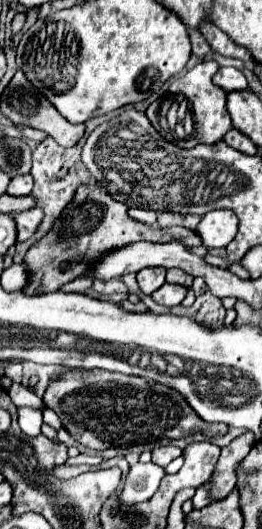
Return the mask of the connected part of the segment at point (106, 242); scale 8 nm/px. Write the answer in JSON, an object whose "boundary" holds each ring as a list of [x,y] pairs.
{"boundary":[[[81,186],[73,198],[73,202],[65,208],[61,218],[55,222],[53,230],[39,242],[35,242],[27,256],[25,264],[31,272],[31,282],[23,290],[25,294],[49,294],[51,290],[59,290],[63,284],[71,282],[77,276],[85,274],[87,264],[97,260],[103,252],[111,248],[119,248],[133,242],[183,242],[185,246],[201,246],[201,238],[197,232],[173,226],[173,228],[153,228],[141,222],[135,222],[127,216],[127,206],[123,202],[115,202],[105,190]]]}

